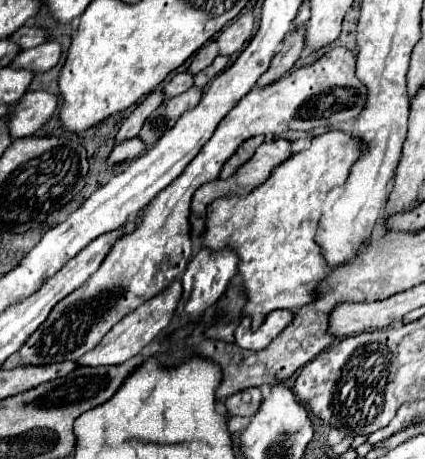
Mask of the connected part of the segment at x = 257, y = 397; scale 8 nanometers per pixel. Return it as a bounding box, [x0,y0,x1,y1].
[224,388,262,416]

